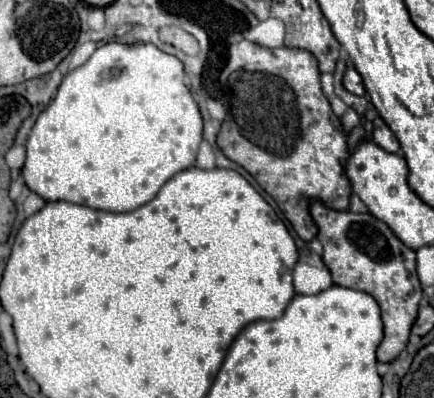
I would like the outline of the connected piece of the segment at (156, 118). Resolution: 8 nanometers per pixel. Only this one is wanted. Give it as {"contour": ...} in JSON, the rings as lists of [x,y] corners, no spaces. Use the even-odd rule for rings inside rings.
{"contour":[[[110,41],[102,47],[98,47],[94,51],[94,55],[78,69],[70,71],[60,87],[58,87],[56,97],[54,97],[45,109],[38,115],[30,137],[26,141],[26,163],[22,167],[22,179],[26,183],[26,187],[34,193],[38,193],[44,201],[68,201],[68,203],[76,203],[76,205],[88,205],[90,209],[100,209],[100,211],[112,211],[112,213],[124,213],[124,211],[134,211],[142,205],[146,205],[148,201],[152,201],[156,197],[156,193],[160,191],[160,187],[176,173],[190,169],[196,161],[196,153],[198,147],[202,143],[202,117],[198,111],[196,101],[192,99],[188,87],[184,85],[184,67],[182,63],[168,53],[162,53],[156,45],[152,43],[142,43],[142,45],[122,45],[116,41]]]}

